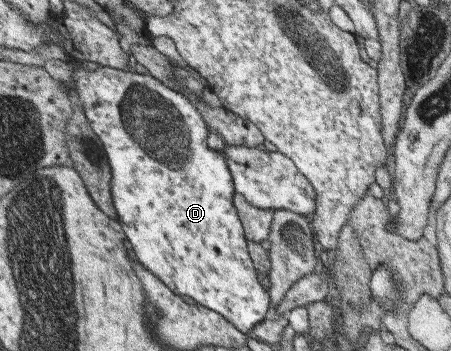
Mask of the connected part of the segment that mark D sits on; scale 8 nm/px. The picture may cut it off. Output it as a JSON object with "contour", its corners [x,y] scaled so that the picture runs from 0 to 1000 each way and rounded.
{"contour":[[[157,182],[157,191],[164,197],[160,222],[169,248],[166,276],[171,276],[164,288],[180,299],[193,345],[200,348],[202,368],[215,382],[217,399],[224,405],[224,422],[233,430],[235,459],[242,464],[246,490],[244,553],[251,564],[255,601],[264,613],[264,630],[268,630],[264,641],[273,641],[273,664],[286,687],[295,721],[299,721],[299,738],[317,744],[317,755],[326,755],[326,766],[388,840],[424,846],[432,863],[468,880],[477,892],[492,895],[503,915],[512,917],[512,926],[550,954],[557,934],[585,912],[590,886],[601,875],[601,858],[596,832],[583,821],[574,801],[570,772],[563,766],[563,746],[554,741],[552,712],[545,707],[543,655],[537,650],[534,621],[519,593],[517,499],[501,467],[501,450],[481,427],[466,427],[457,410],[457,342],[439,319],[428,291],[410,276],[406,265],[366,248],[350,225],[335,219],[330,211],[293,208],[284,199],[273,202],[228,188],[215,188],[208,202],[188,199],[186,191],[173,194],[164,182]]]}

